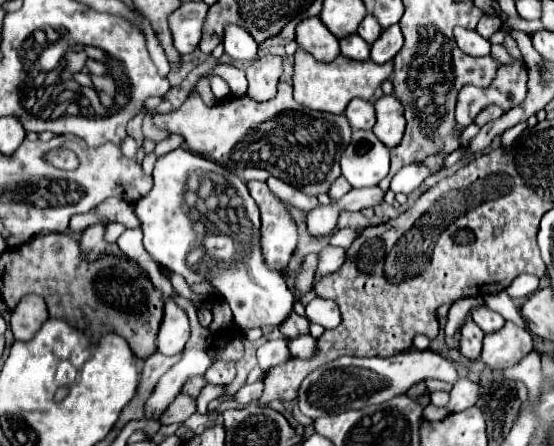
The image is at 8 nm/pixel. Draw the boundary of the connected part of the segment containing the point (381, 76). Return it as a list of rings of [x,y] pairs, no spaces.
[[[302,48],[294,54],[294,100],[300,102],[306,108],[330,112],[330,114],[342,114],[352,98],[370,100],[376,88],[390,78],[394,62],[376,64],[372,60],[348,60],[346,56],[338,56],[334,62],[318,62],[310,54],[306,54]]]

